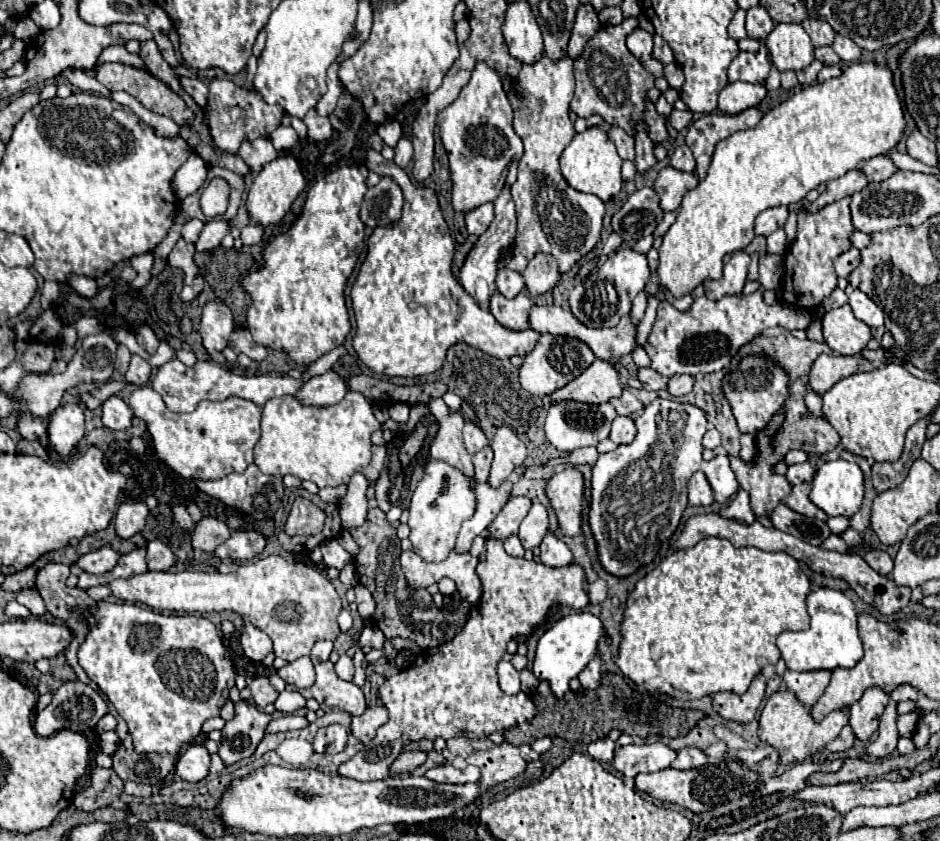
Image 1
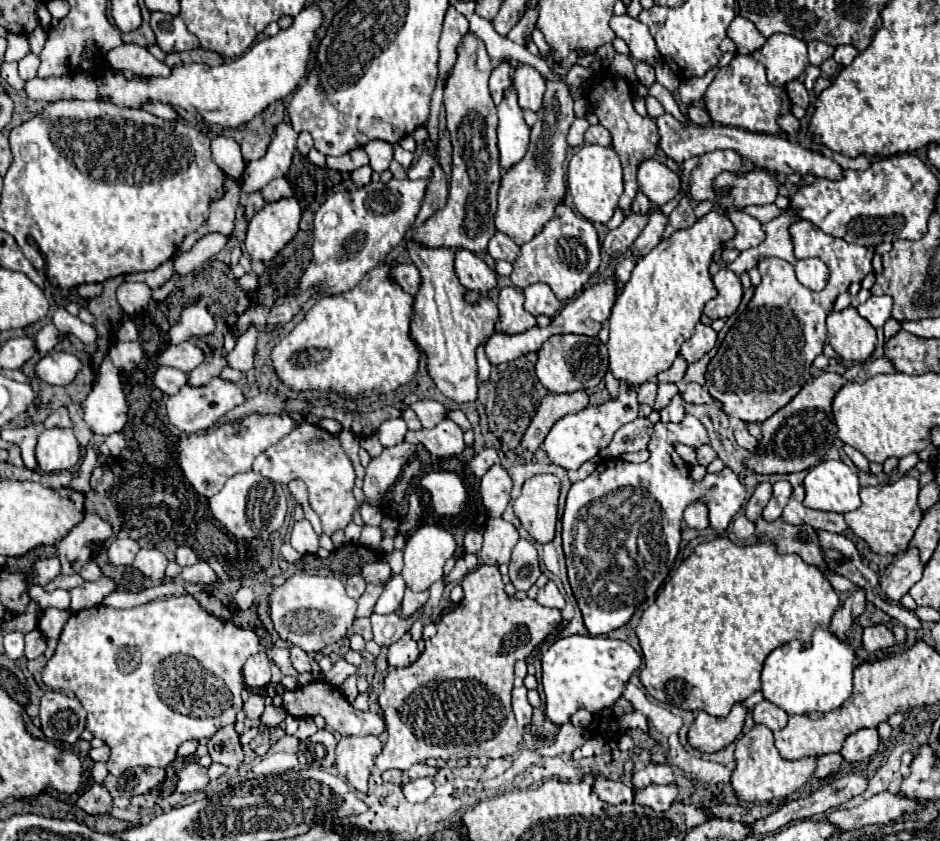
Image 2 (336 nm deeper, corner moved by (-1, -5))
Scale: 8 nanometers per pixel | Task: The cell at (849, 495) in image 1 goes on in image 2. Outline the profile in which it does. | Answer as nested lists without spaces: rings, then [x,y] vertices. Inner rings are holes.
[[[821,461],[809,469],[803,485],[805,507],[847,513],[861,505],[857,473],[853,473],[843,461]]]

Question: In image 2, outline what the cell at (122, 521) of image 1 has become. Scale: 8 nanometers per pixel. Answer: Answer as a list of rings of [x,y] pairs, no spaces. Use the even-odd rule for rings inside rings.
[[[123,537],[123,539],[115,539],[109,545],[107,557],[109,557],[111,565],[131,565],[135,555],[137,555],[137,551],[139,551],[137,541],[133,541],[129,537]]]

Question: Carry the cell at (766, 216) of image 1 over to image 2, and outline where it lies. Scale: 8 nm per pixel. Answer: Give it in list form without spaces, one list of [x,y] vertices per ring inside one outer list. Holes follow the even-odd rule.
[[[731,211],[731,213],[727,213],[727,219],[733,223],[735,235],[723,243],[725,247],[745,251],[749,247],[757,247],[765,239],[761,223],[755,217],[747,215],[743,211]]]

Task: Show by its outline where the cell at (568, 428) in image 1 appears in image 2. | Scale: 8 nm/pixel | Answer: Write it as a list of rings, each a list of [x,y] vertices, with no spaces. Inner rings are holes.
[[[621,385],[619,397],[615,401],[605,401],[599,407],[587,407],[579,413],[571,413],[571,415],[557,419],[555,425],[551,427],[551,431],[547,433],[545,441],[543,441],[543,449],[545,449],[547,457],[551,459],[551,463],[555,463],[567,471],[579,469],[585,461],[593,459],[599,453],[599,449],[603,449],[611,443],[611,439],[619,427],[635,421],[637,417],[639,417],[637,393],[627,391],[625,385]]]

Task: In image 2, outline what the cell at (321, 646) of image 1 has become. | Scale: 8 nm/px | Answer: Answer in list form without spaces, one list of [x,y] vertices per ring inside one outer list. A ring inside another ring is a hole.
[[[293,647],[293,649],[289,649],[289,653],[291,653],[293,667],[295,667],[299,673],[303,673],[303,671],[311,671],[311,659],[309,659],[309,655],[307,655],[303,649]]]

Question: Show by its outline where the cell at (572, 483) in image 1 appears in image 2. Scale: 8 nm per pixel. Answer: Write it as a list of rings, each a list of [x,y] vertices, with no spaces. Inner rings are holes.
[[[535,475],[523,483],[521,495],[513,501],[513,511],[521,525],[537,543],[549,543],[557,525],[559,479],[555,475]]]

